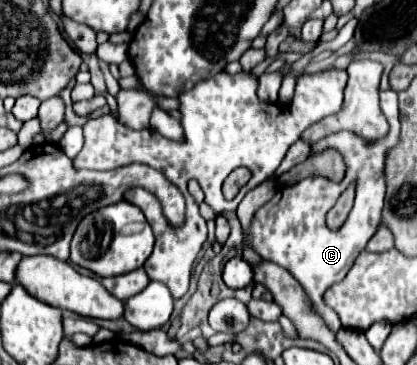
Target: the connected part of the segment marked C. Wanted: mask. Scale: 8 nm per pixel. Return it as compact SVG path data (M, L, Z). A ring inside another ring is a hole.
M393 90L380 92L380 108L385 118L391 124L389 136L385 140L379 140L373 144L373 148L367 148L365 140L357 140L352 133L341 131L341 134L326 136L313 144L311 156L319 154L323 150L337 150L345 162L345 176L341 182L331 182L323 176L309 176L297 182L295 186L283 186L277 190L277 194L255 212L253 224L249 234L245 236L251 248L263 258L271 260L285 270L289 270L295 280L305 288L307 296L313 300L317 312L325 318L327 326L337 332L341 330L341 322L335 310L331 310L323 302L323 292L345 278L345 274L351 270L355 258L365 250L369 238L377 232L381 224L381 210L385 200L385 156L391 148L399 142L399 110L397 110L397 94ZM357 180L357 192L355 192L355 204L349 212L349 218L345 220L345 226L341 226L337 232L329 230L325 224L325 214L333 208L341 192Z

